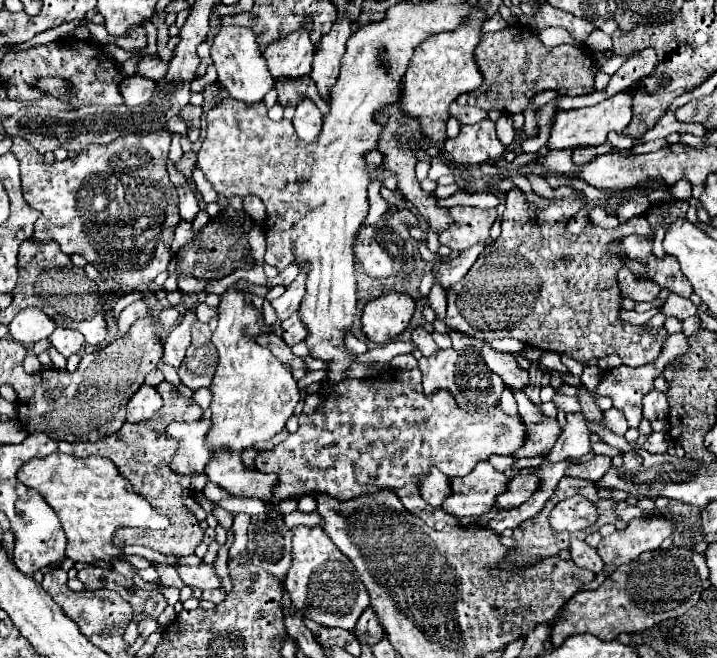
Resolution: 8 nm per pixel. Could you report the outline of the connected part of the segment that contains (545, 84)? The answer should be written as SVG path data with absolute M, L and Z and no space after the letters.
M507 26L501 32L485 34L475 48L475 62L483 74L483 84L457 98L461 106L475 106L481 110L499 110L503 114L523 112L529 98L543 90L557 90L561 96L585 96L593 92L593 58L585 48L573 46L545 46L537 34L523 26Z

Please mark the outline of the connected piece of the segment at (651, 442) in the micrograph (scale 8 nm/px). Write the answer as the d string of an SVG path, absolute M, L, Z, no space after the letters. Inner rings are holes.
M651 432L649 440L643 444L643 448L649 454L663 454L663 452L667 452L667 440L665 440L665 436L661 432Z

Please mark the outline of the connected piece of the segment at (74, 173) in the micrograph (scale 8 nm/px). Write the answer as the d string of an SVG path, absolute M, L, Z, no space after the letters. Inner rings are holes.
M157 130L147 136L119 138L107 146L91 144L85 154L47 166L43 162L43 156L33 146L29 146L27 140L13 136L11 152L21 164L23 196L27 204L41 214L35 222L31 238L37 244L57 242L61 252L67 256L83 256L101 272L103 278L113 280L125 290L135 290L143 284L153 282L157 274L167 270L167 264L171 260L173 232L181 220L177 208L177 190L167 174L169 146L171 136L167 136L165 130Z

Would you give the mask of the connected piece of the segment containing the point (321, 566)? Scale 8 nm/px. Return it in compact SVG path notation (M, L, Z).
M295 526L291 554L293 562L285 578L285 590L291 596L291 606L303 610L305 618L319 624L353 630L357 618L369 606L369 594L351 560L339 552L321 526Z

